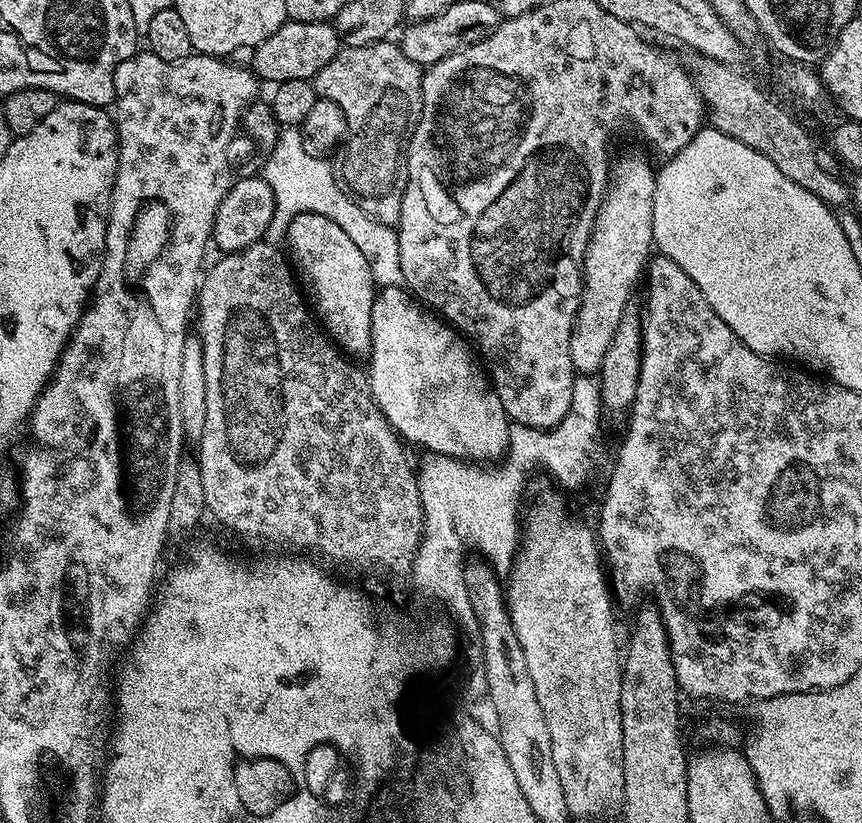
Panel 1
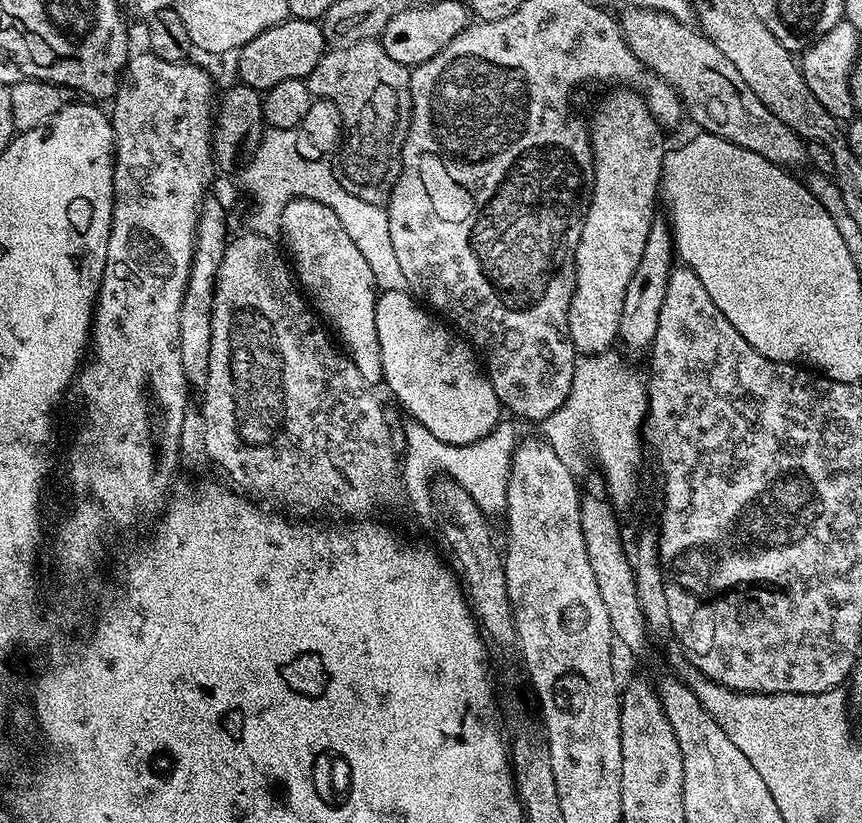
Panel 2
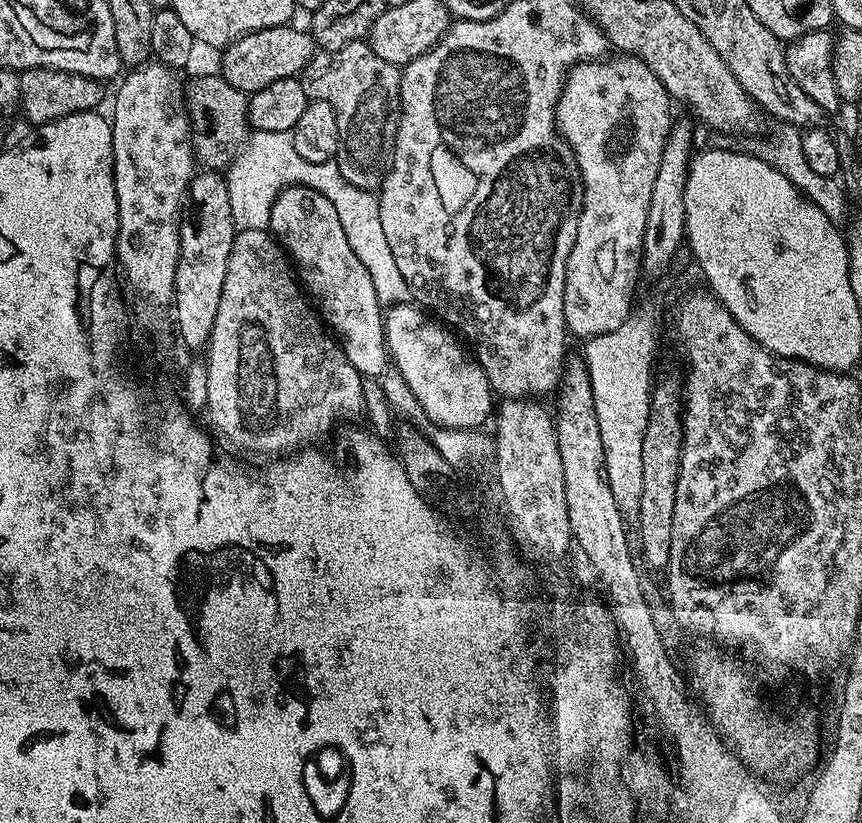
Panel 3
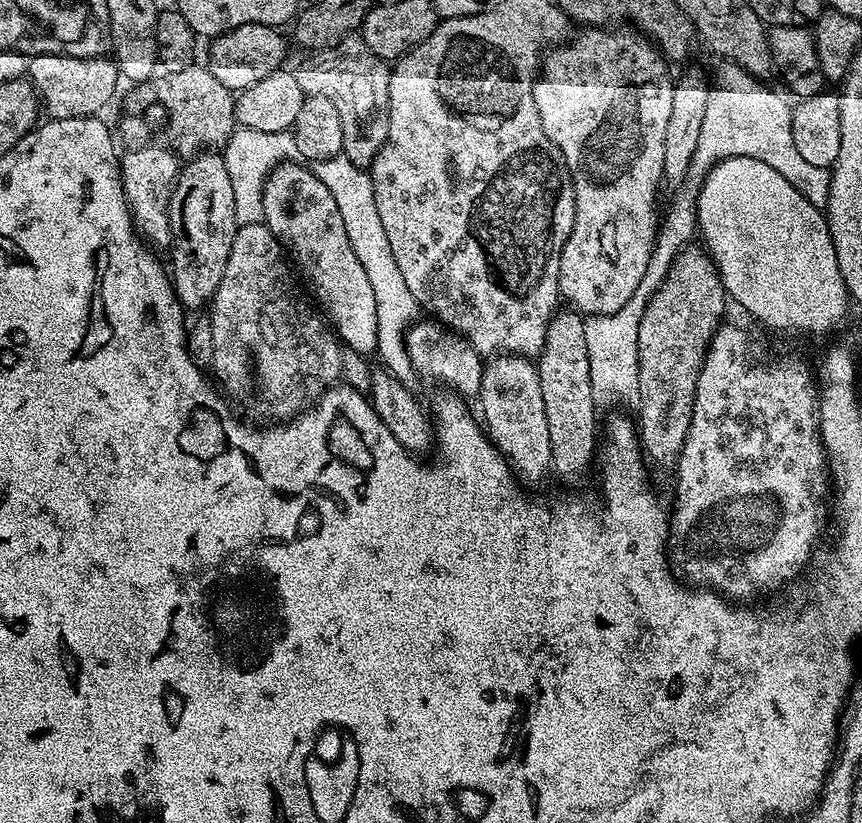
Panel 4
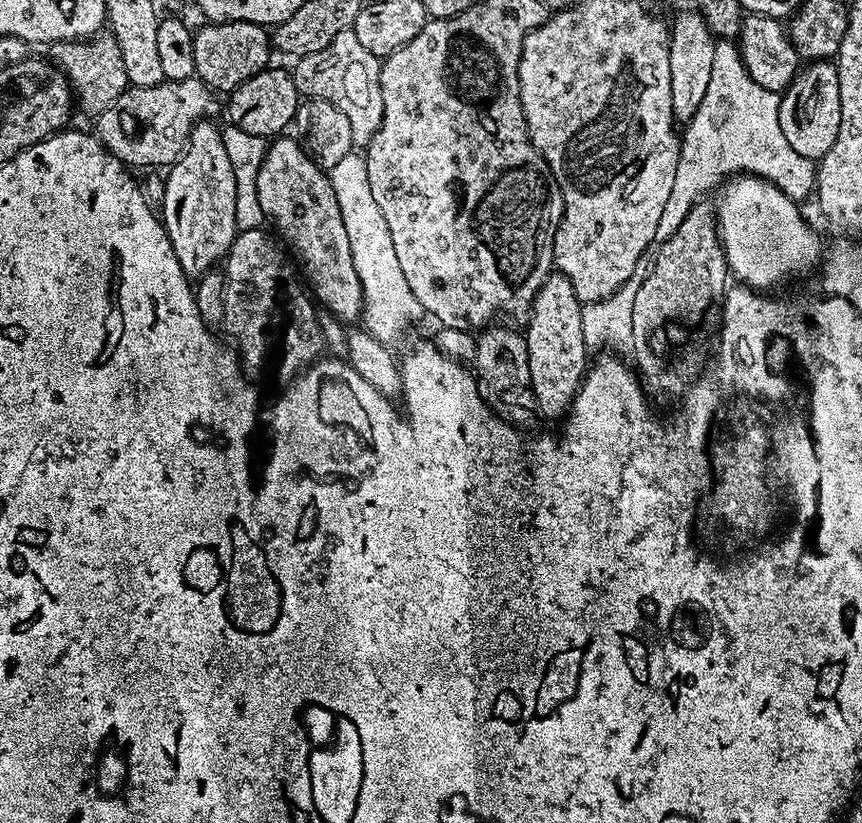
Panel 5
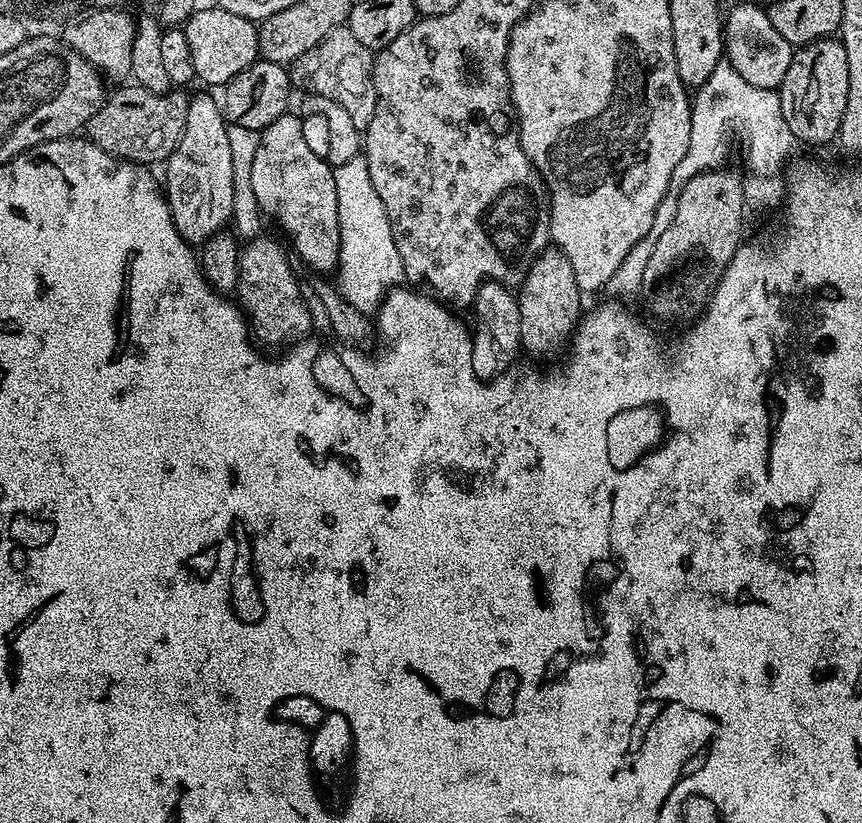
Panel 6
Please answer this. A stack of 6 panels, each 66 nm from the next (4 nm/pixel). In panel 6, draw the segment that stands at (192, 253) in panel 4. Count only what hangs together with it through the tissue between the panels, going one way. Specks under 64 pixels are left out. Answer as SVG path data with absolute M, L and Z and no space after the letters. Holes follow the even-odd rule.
M193 95L188 101L182 138L166 161L168 209L178 234L193 246L203 245L232 219L234 165L230 163L230 142L226 139L228 126L217 97Z

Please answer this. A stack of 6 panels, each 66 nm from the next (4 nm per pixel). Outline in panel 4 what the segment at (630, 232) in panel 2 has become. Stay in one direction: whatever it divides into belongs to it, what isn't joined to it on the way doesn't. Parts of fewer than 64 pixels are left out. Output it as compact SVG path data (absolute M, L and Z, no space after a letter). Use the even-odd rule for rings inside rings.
M588 26L583 30L580 30L580 33L578 33L576 37L574 37L575 35L571 37L571 40L573 40L572 45L570 45L569 48L564 48L565 46L556 46L551 50L545 51L542 56L542 63L538 68L538 75L535 77L532 86L532 93L534 94L534 106L538 106L538 118L542 118L542 130L546 134L546 138L552 144L553 149L555 149L555 151L558 153L559 159L562 161L562 164L562 159L564 159L565 165L563 164L563 167L566 169L567 175L572 181L572 189L574 190L574 202L576 203L574 226L570 230L570 238L566 243L564 243L564 248L560 252L560 295L565 301L568 299L569 302L572 303L569 305L571 305L571 307L575 309L575 311L583 314L585 317L609 316L610 314L614 314L618 310L622 310L626 306L631 296L635 294L635 290L637 290L639 282L642 281L643 274L646 273L646 268L651 258L653 244L656 241L656 236L658 233L658 218L656 220L656 195L659 194L660 188L662 189L662 181L664 178L664 151L666 150L666 122L670 122L670 102L672 99L674 99L674 94L672 93L672 85L674 83L674 80L673 77L668 77L669 65L666 63L663 55L661 55L661 53L658 51L656 45L653 44L647 36L641 34L636 30L627 30L628 32L608 31L612 30L609 30L604 26Z

